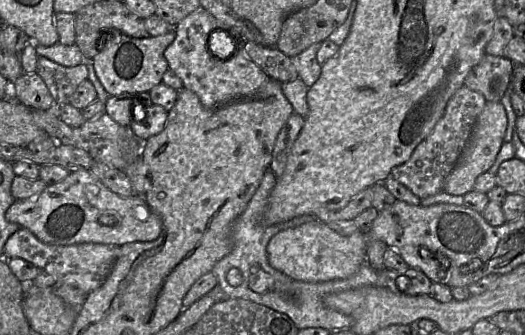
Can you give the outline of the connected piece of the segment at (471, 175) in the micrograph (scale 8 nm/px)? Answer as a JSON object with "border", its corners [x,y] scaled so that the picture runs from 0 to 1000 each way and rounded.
{"border":[[[952,301],[926,304],[870,490],[848,537],[842,570],[865,585],[884,585],[903,567],[909,528],[928,513],[943,484],[945,466],[960,427],[964,385],[966,343],[956,307]]]}

